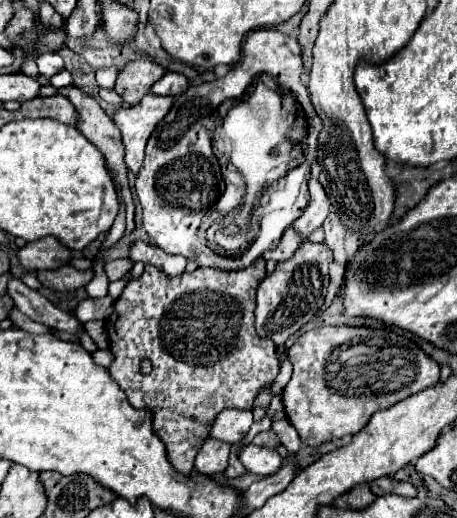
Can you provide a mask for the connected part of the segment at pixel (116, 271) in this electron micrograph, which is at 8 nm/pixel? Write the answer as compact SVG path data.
M128 259L106 261L106 263L104 263L104 271L106 271L106 275L108 275L110 281L116 281L116 279L122 279L122 277L128 273L128 269L132 269L132 265L134 265L134 263L130 263Z

